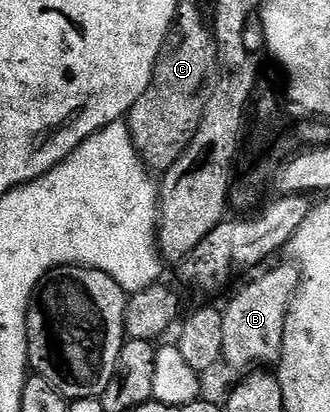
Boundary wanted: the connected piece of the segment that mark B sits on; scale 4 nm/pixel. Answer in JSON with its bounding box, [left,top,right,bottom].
[222,263,300,374]

